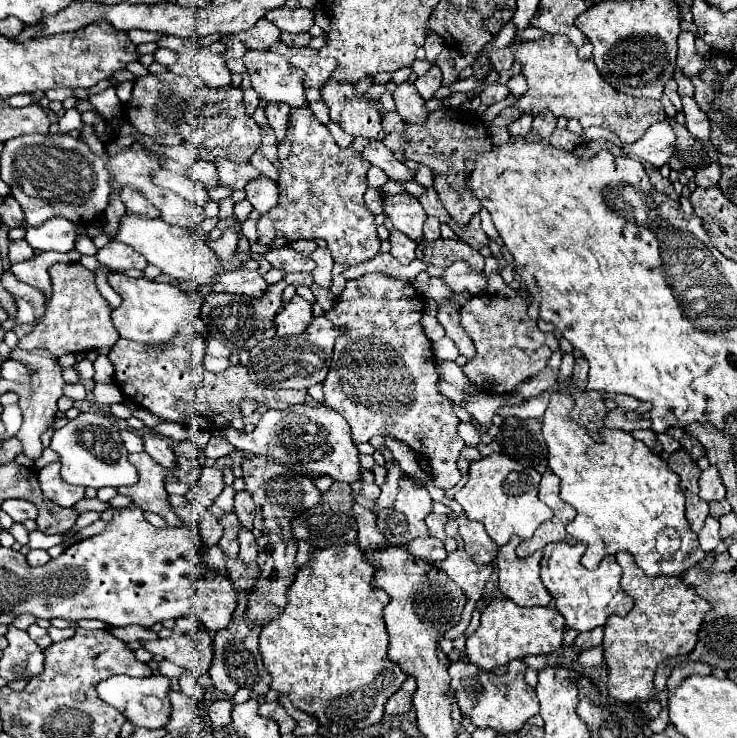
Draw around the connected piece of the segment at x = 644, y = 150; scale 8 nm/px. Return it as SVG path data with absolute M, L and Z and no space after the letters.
M661 121L661 123L651 125L647 129L645 137L641 137L639 141L635 141L631 145L623 145L623 153L629 157L647 161L653 167L661 167L671 159L673 147L675 147L673 131L667 121Z

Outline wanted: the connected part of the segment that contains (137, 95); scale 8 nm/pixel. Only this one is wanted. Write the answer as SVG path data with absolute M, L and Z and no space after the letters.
M171 71L161 75L149 73L135 79L133 95L125 105L127 121L139 133L149 135L161 145L183 145L205 161L225 157L243 165L259 149L261 131L255 119L245 113L243 91L239 87L207 87L199 77L191 79Z

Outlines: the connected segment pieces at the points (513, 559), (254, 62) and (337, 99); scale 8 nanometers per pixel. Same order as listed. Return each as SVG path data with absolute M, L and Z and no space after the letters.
M511 537L507 545L499 547L497 553L499 589L507 599L521 607L549 605L551 595L539 577L541 551L521 559L515 555L515 547L519 545L519 541L521 541L519 537Z
M247 51L243 63L251 75L251 85L263 101L283 101L299 107L305 101L303 71L271 51Z
M329 79L321 89L321 99L329 107L331 121L341 125L351 135L367 139L383 139L381 107L375 101L365 101L355 95L353 85Z

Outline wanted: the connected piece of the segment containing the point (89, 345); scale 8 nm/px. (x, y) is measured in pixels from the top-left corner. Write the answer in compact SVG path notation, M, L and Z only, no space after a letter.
M55 263L49 267L51 275L51 295L47 297L47 309L41 321L33 327L31 333L19 339L21 349L45 347L55 357L63 357L67 353L83 353L99 347L111 347L119 339L111 323L111 309L107 301L99 295L95 287L95 275L79 263Z

